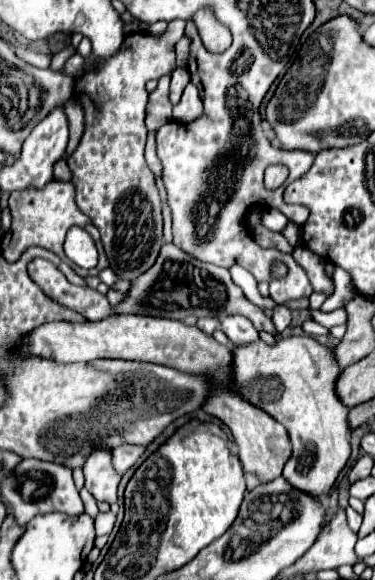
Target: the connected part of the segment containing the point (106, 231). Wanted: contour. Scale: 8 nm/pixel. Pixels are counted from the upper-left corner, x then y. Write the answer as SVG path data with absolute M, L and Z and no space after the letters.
M172 20L168 24L168 30L160 36L160 38L154 38L150 34L130 34L126 36L124 44L122 44L122 52L118 52L118 56L106 60L104 64L100 64L94 72L84 72L82 76L76 78L76 96L78 100L82 102L84 106L84 112L86 112L86 130L82 134L82 140L76 148L76 152L72 156L68 156L68 168L72 172L72 182L76 186L76 202L78 202L78 208L96 224L96 228L100 230L102 234L102 244L104 244L104 250L110 258L110 264L114 268L114 272L124 278L124 280L134 280L138 278L142 272L146 272L146 268L150 268L150 264L154 264L154 260L158 258L158 252L160 252L160 244L162 244L162 208L160 208L160 194L158 194L158 188L156 188L156 180L154 180L154 174L150 172L146 160L144 160L144 144L146 144L146 126L144 126L144 110L146 110L146 102L148 102L148 92L146 92L146 82L152 80L152 78L160 78L164 74L170 74L172 72L172 64L174 64L174 50L172 46L184 36L184 26L186 22L184 20Z

